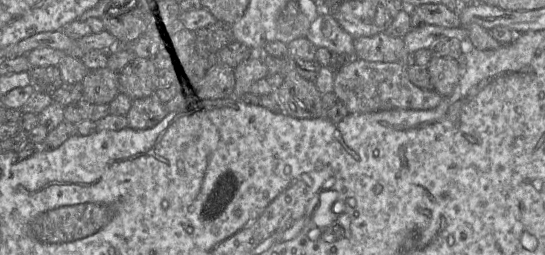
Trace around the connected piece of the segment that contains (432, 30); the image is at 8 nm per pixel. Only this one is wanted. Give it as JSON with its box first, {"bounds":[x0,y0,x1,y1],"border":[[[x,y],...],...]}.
{"bounds":[403,24,469,55],"border":[[[427,24],[422,28],[411,29],[403,37],[406,55],[413,54],[420,49],[429,49],[429,47],[439,39],[457,39],[464,43],[465,48],[469,46],[467,43],[468,32],[466,28],[446,28]]]}

